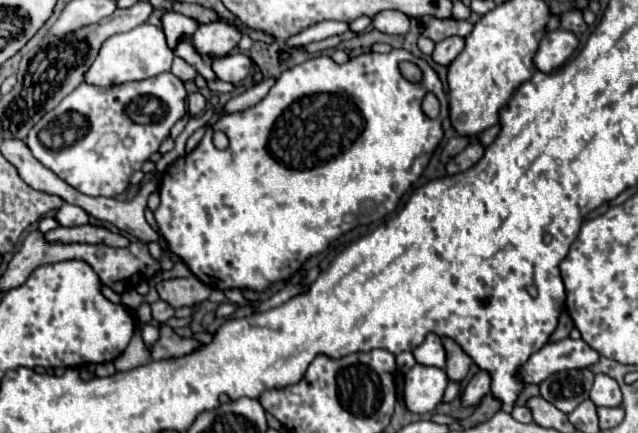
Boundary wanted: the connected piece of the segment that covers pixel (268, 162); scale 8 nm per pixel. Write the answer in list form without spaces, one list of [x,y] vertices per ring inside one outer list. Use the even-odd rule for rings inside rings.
[[[392,50],[390,54],[370,52],[370,54],[350,58],[346,64],[336,64],[330,56],[310,58],[310,60],[302,62],[294,68],[284,70],[282,76],[278,78],[278,82],[270,88],[268,96],[264,100],[260,100],[256,106],[252,106],[244,112],[234,112],[234,114],[222,116],[210,130],[204,132],[200,144],[190,154],[178,158],[176,162],[172,162],[164,170],[162,182],[160,182],[160,206],[154,210],[154,220],[158,224],[158,234],[166,238],[168,248],[174,254],[178,254],[184,260],[184,264],[188,264],[192,274],[196,278],[200,278],[206,286],[216,288],[216,290],[228,290],[228,288],[244,290],[244,288],[250,288],[254,292],[264,292],[274,282],[290,280],[310,256],[320,254],[324,248],[328,248],[330,242],[334,242],[342,234],[350,232],[352,228],[356,228],[360,224],[376,222],[376,220],[388,216],[390,212],[394,212],[394,208],[400,202],[402,194],[420,178],[420,174],[426,168],[430,156],[434,154],[436,146],[440,144],[440,140],[444,136],[442,120],[446,116],[448,116],[448,96],[444,94],[442,82],[438,80],[436,72],[428,66],[426,60],[416,58],[406,50]],[[400,62],[416,64],[422,70],[422,80],[418,84],[408,82],[400,74]],[[428,92],[432,92],[440,102],[440,116],[436,120],[428,118],[420,110],[420,102]],[[214,130],[220,130],[228,136],[230,144],[228,144],[226,150],[218,150],[212,144],[212,132]]]

